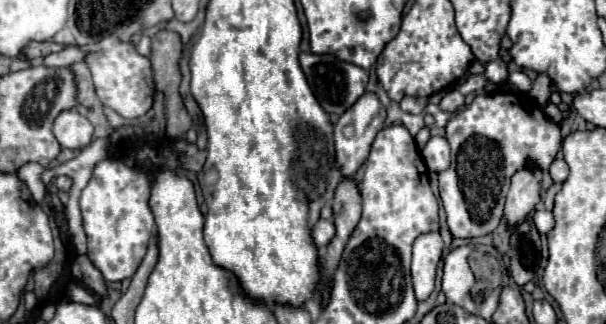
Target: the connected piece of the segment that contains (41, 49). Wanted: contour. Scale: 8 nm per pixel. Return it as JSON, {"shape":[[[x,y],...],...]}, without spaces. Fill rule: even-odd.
{"shape":[[[34,42],[34,44],[30,44],[26,50],[24,50],[24,56],[30,56],[30,58],[34,58],[34,56],[46,56],[46,54],[50,54],[50,52],[58,52],[62,46],[58,46],[58,44],[54,44],[54,42]]]}

